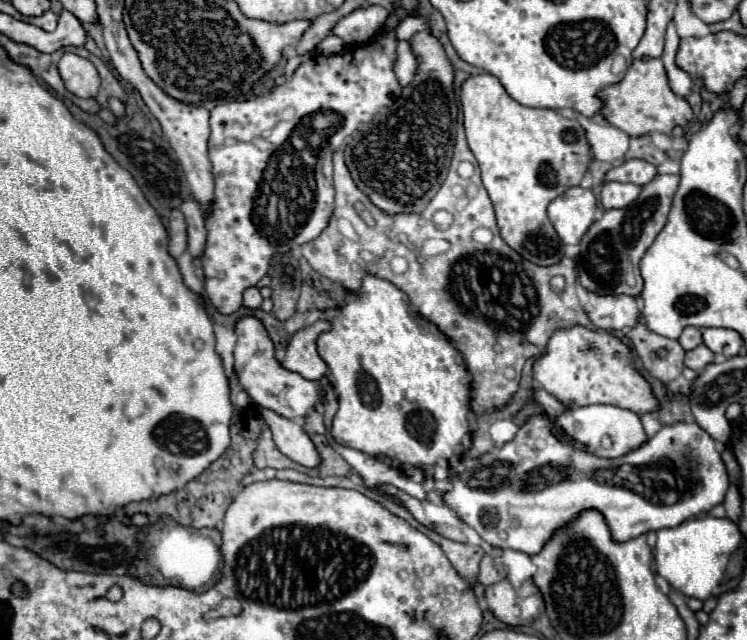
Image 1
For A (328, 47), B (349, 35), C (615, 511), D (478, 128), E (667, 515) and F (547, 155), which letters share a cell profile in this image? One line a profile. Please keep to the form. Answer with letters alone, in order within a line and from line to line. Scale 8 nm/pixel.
A
B
C E
D F

